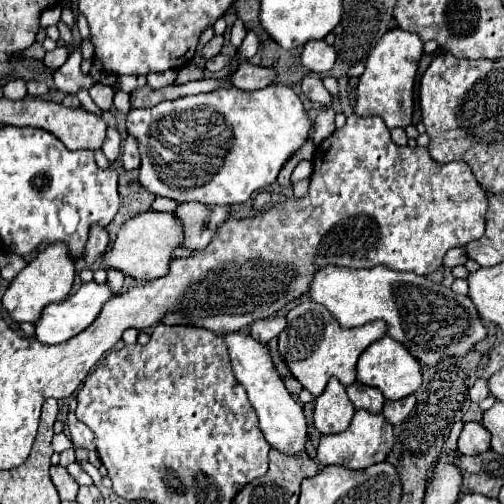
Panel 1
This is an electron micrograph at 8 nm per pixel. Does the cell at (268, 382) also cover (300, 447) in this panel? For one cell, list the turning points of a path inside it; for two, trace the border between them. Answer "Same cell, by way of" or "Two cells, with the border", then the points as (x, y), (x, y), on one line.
Same cell, by way of (283, 416)

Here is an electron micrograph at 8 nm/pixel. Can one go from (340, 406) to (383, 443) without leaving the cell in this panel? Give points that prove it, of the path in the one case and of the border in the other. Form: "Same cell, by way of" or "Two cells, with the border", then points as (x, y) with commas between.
Two cells, with the border (321, 434), (343, 433), (350, 426), (354, 413), (357, 410)

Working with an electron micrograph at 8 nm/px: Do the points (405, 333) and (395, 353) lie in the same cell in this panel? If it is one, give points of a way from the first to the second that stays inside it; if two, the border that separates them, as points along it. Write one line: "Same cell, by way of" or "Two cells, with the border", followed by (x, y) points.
Two cells, with the border (387, 334), (392, 339), (399, 341), (404, 347), (406, 347), (406, 349), (416, 359), (418, 359), (418, 361), (423, 366)

